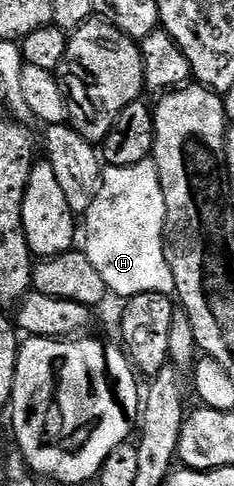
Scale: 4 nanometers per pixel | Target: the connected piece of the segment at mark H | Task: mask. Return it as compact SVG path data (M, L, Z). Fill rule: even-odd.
M148 160L132 166L107 166L99 180L99 190L93 204L87 209L87 246L85 253L88 260L101 272L108 291L112 295L120 294L126 300L141 292L175 294L173 272L165 260L163 247L163 229L165 228L165 196L161 192L161 180L157 176L154 161Z

